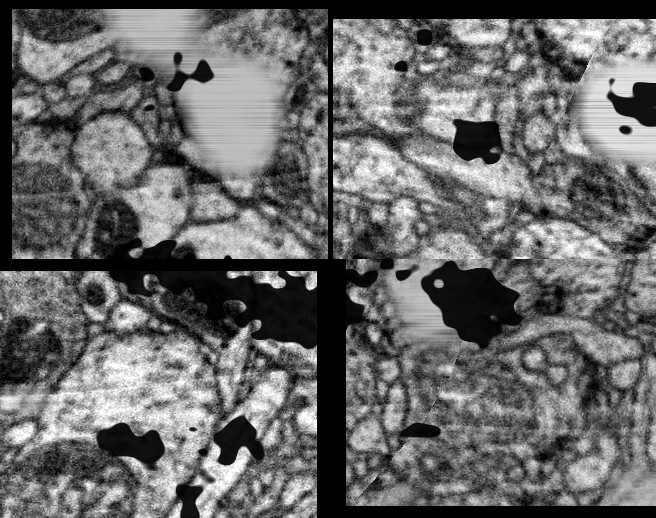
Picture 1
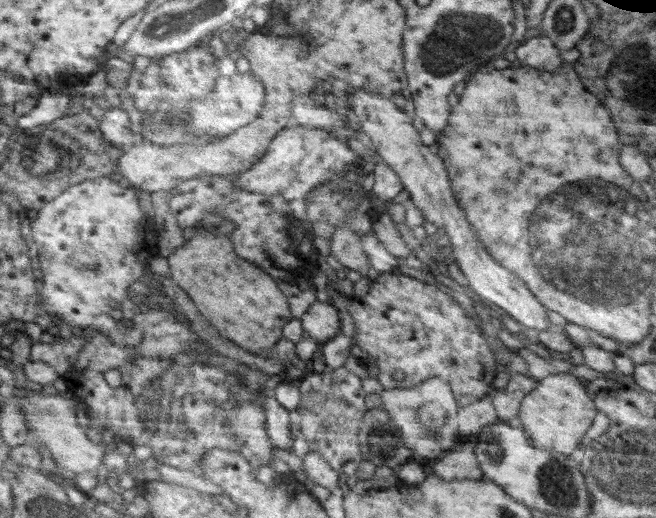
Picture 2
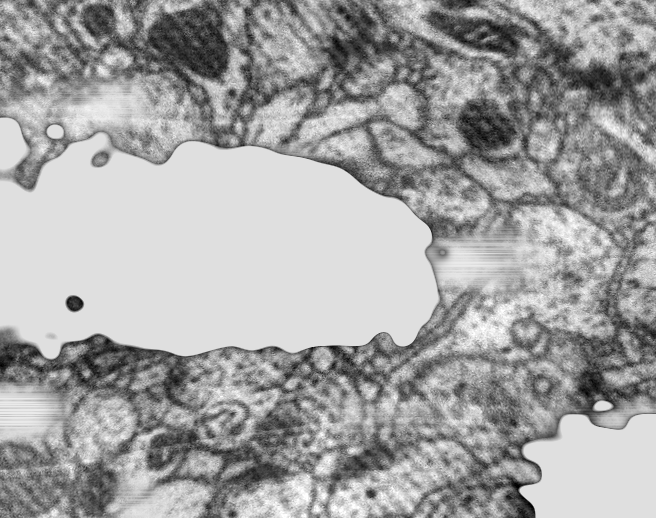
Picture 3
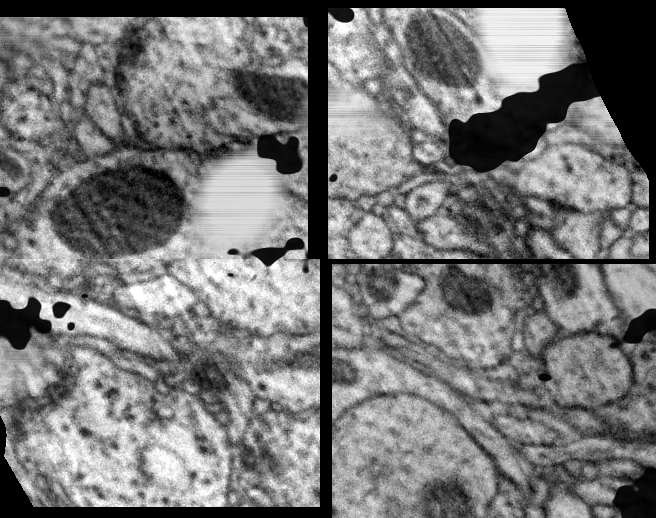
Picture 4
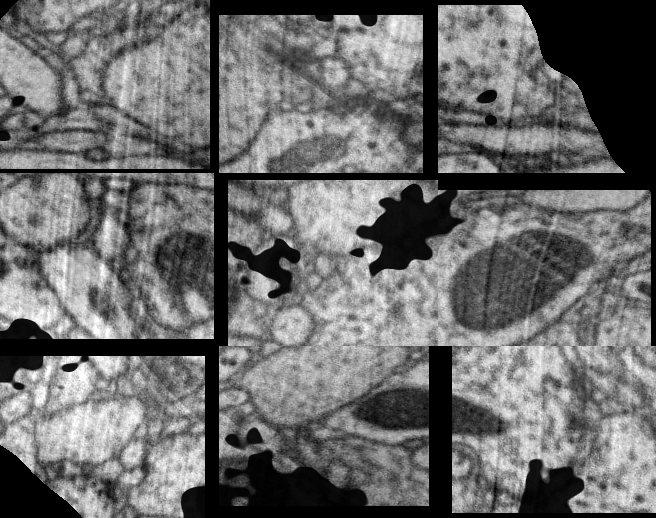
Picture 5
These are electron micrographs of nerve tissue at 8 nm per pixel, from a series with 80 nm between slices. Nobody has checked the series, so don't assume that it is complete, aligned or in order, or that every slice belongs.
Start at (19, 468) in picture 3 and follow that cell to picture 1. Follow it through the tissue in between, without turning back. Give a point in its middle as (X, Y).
(20, 197)

